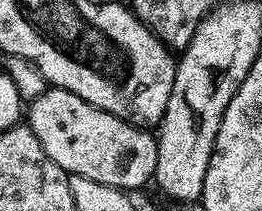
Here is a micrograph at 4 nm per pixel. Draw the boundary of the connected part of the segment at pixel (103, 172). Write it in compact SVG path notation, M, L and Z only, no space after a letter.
M48 87L27 106L26 124L42 143L46 155L74 177L94 179L106 187L140 189L156 176L156 137L118 119L65 89Z

